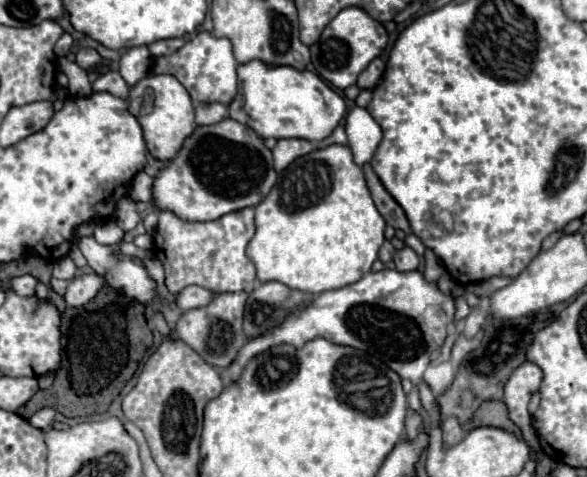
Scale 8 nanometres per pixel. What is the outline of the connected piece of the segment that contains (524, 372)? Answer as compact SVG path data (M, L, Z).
M526 361L512 373L512 377L504 387L504 403L510 411L510 419L522 431L524 441L534 449L540 449L540 445L530 423L528 403L532 393L540 389L540 383L542 383L542 369L538 369L538 365L534 365L532 361Z

